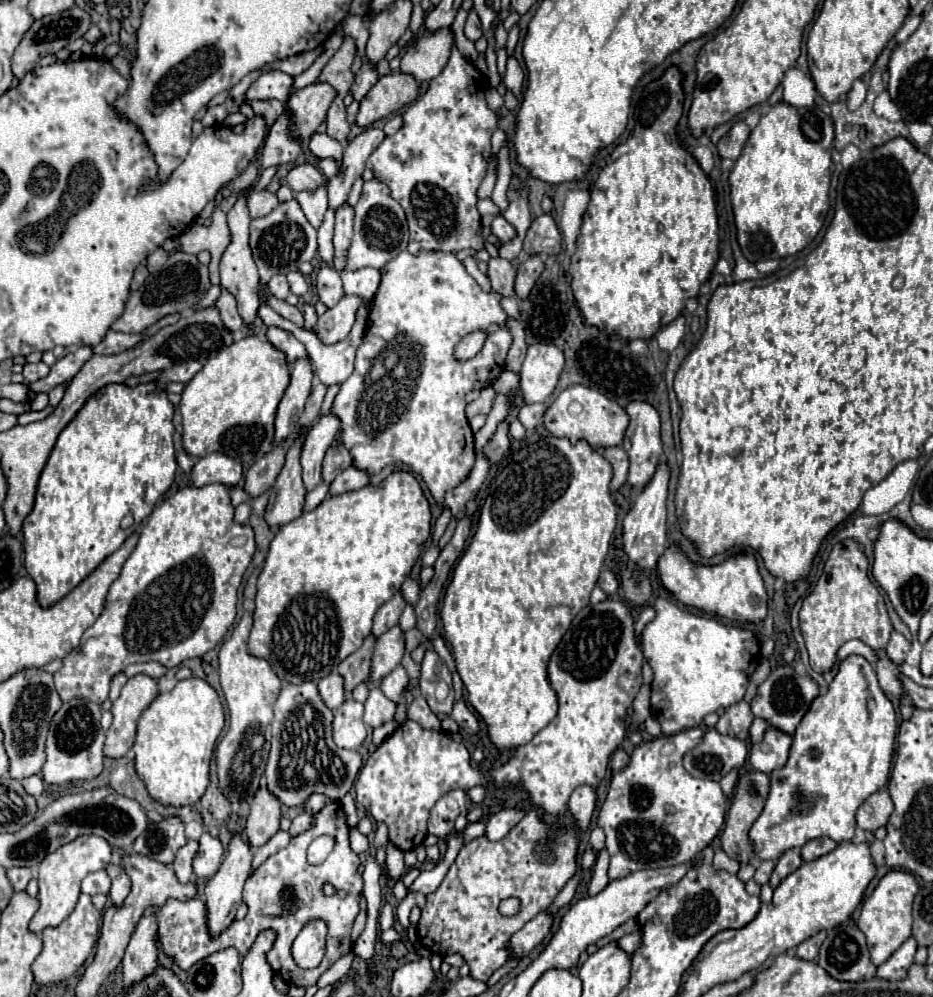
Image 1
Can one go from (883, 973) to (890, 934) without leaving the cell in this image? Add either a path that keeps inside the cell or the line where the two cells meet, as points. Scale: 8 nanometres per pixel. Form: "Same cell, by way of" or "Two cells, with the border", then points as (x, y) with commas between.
Two cells, with the border (877, 966), (885, 963), (890, 958), (890, 955), (893, 955), (900, 948), (900, 945), (911, 936)

